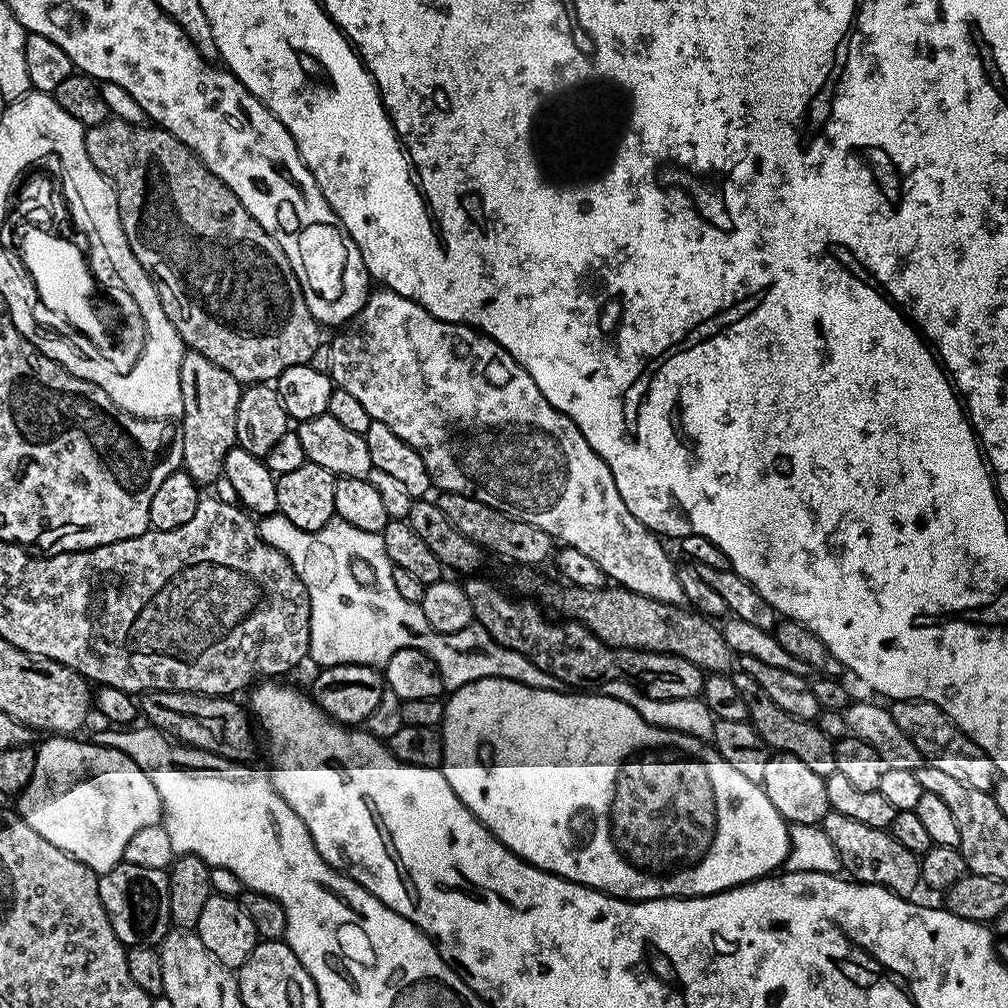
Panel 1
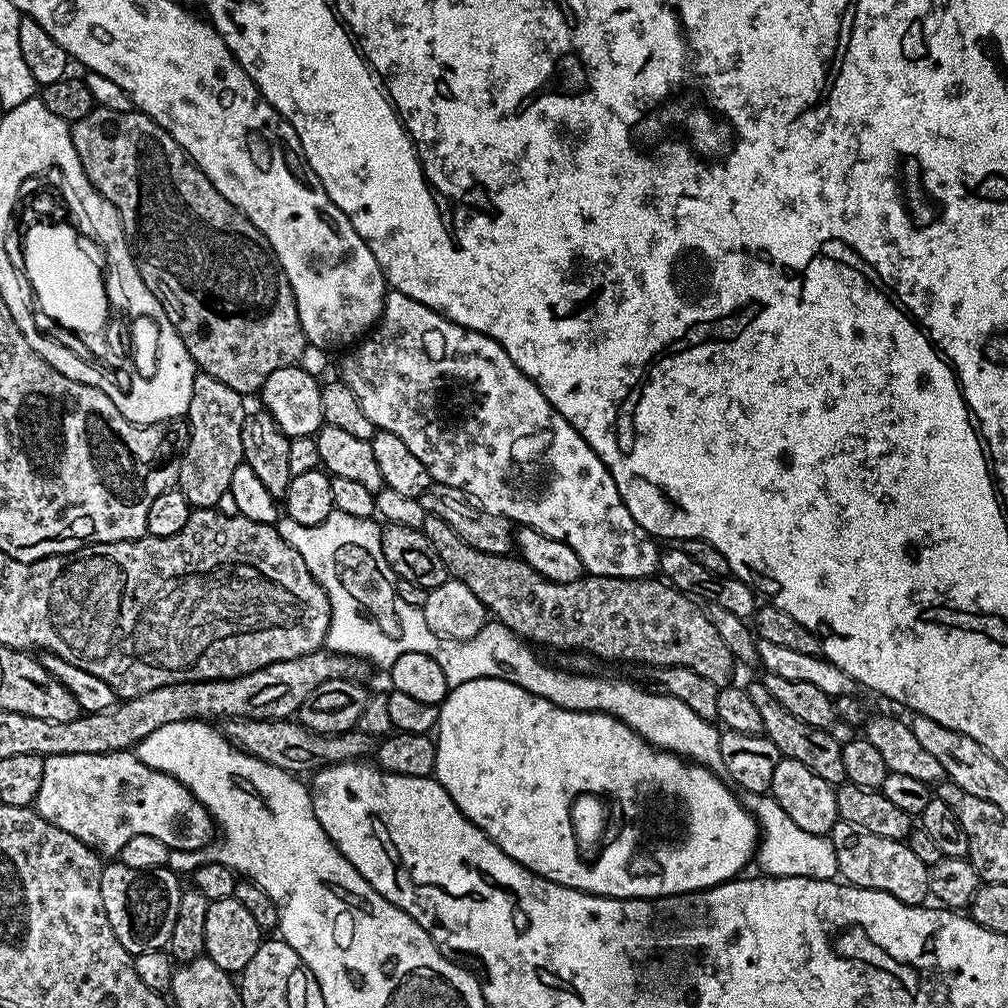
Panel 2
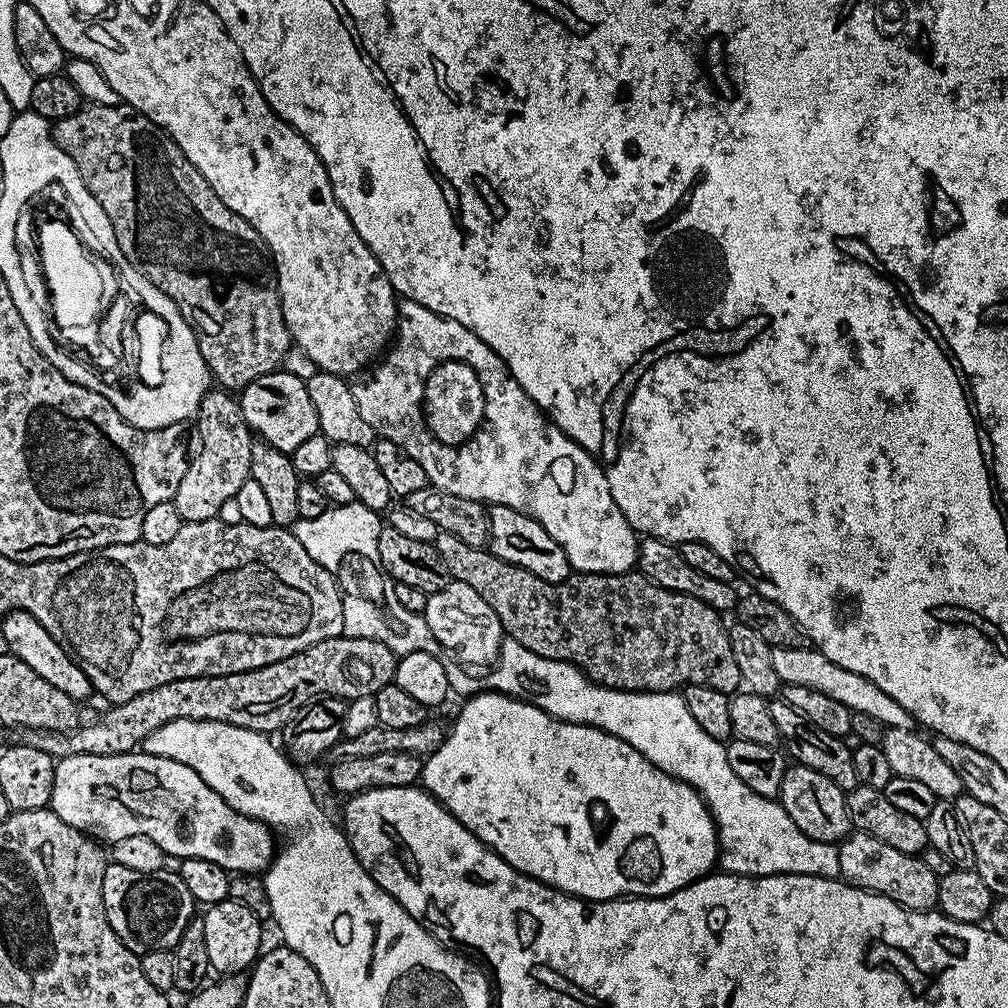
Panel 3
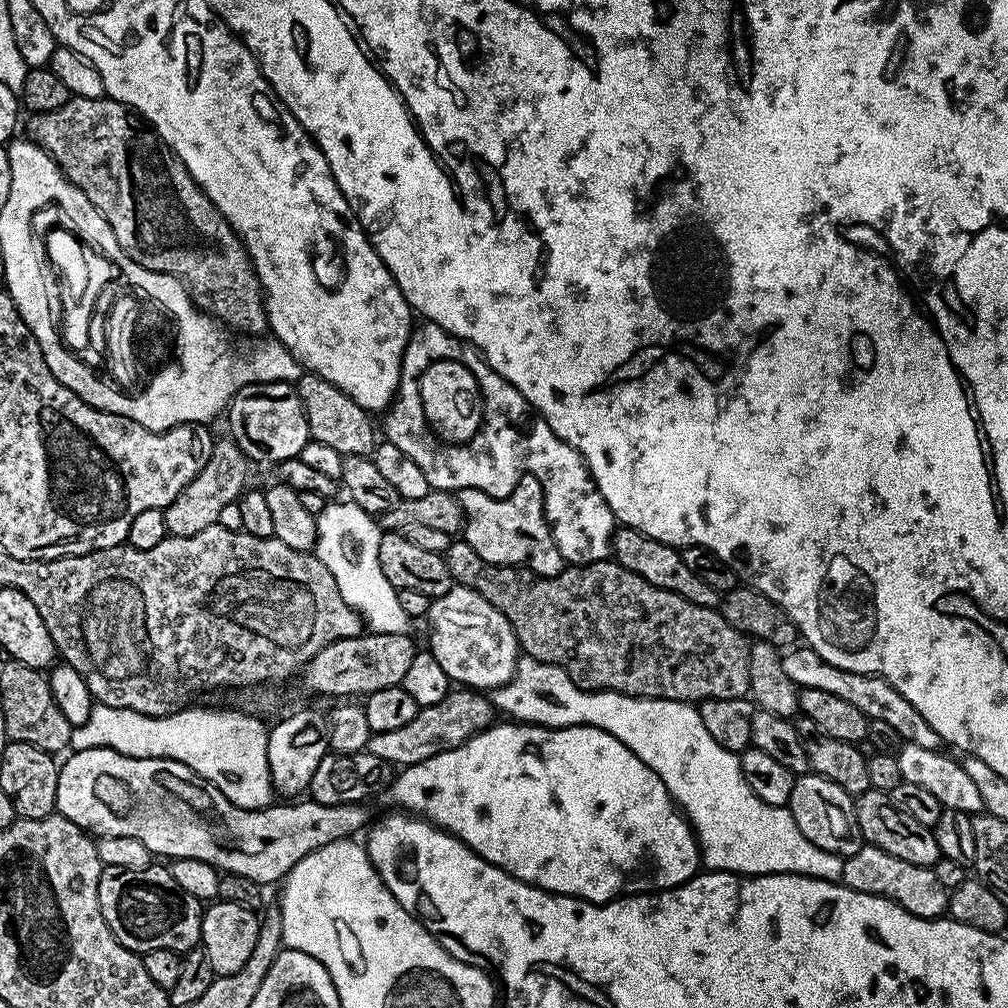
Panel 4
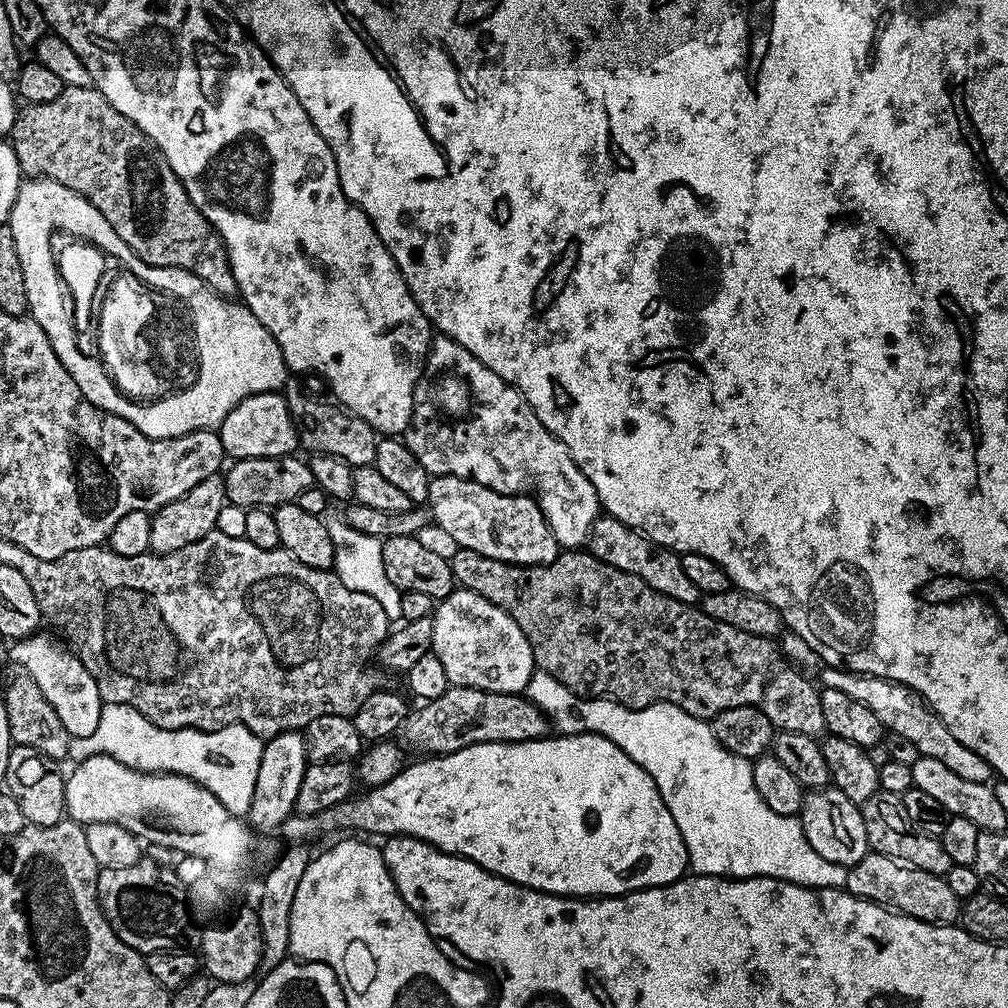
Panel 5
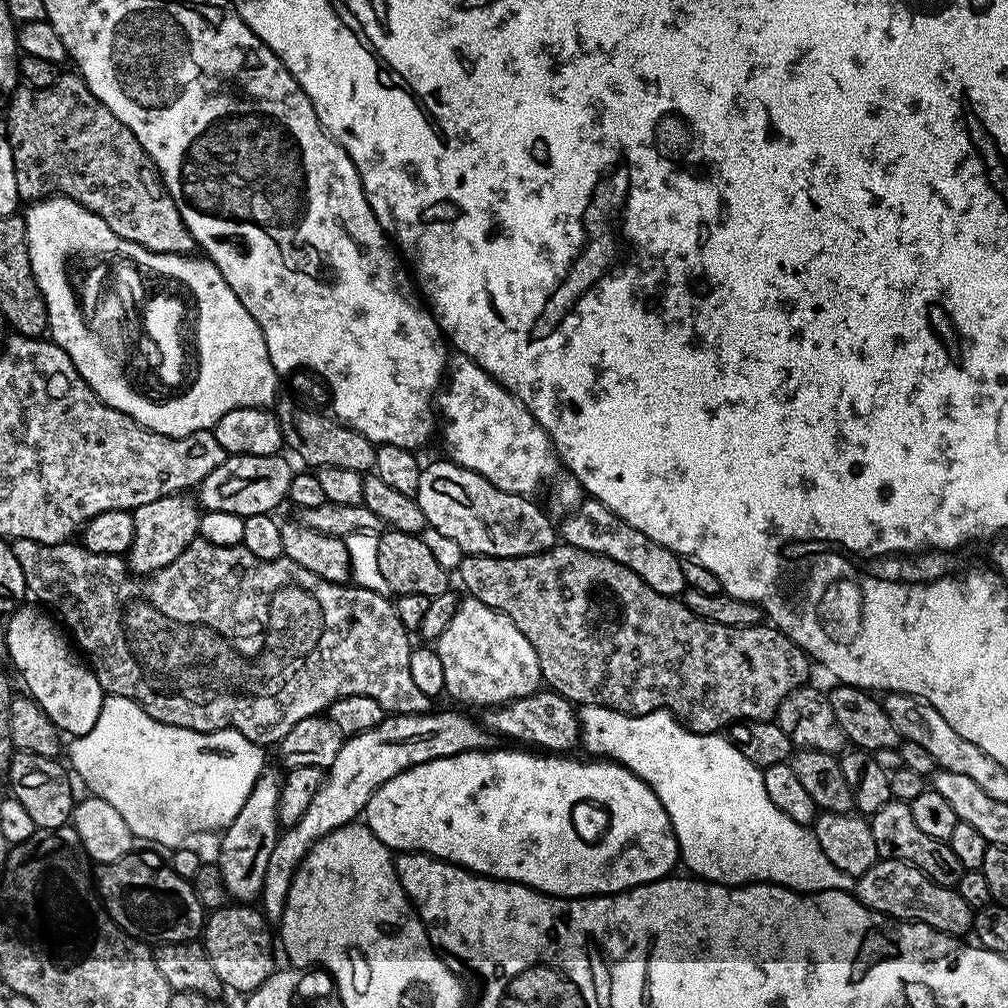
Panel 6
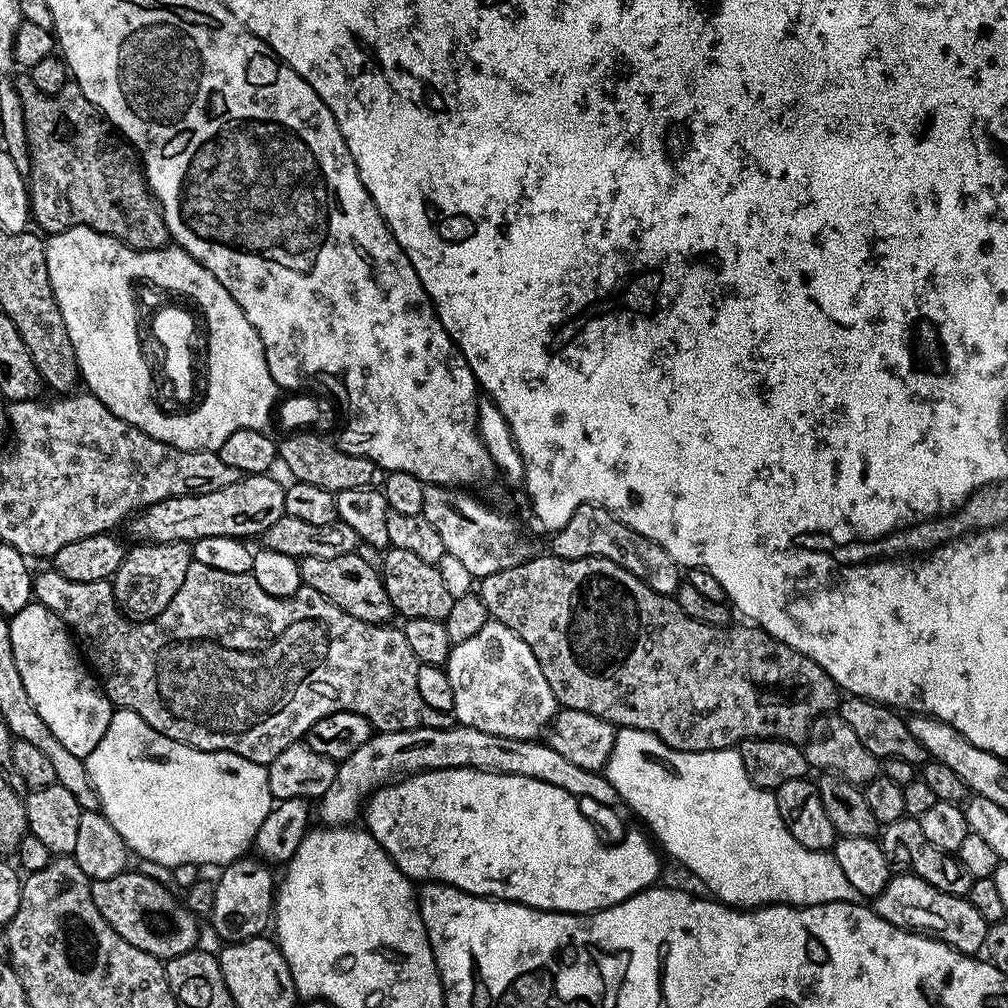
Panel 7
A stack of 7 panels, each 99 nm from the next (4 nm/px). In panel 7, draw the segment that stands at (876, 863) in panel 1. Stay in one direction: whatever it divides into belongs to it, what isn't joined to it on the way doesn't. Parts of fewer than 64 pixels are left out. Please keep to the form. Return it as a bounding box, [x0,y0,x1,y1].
[874,874,989,954]

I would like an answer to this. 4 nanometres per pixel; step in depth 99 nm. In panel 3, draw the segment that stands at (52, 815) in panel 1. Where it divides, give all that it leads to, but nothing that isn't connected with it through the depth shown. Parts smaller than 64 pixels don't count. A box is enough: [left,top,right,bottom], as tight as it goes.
[50,750,274,874]

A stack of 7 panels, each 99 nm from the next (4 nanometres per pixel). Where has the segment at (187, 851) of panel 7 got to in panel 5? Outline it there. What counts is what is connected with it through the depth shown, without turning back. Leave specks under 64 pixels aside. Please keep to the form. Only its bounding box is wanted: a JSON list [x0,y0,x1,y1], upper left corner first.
[69,704,264,817]

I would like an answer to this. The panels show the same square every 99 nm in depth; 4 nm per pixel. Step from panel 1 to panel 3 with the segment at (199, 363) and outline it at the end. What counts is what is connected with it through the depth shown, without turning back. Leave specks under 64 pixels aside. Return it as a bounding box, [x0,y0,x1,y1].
[174,390,254,524]

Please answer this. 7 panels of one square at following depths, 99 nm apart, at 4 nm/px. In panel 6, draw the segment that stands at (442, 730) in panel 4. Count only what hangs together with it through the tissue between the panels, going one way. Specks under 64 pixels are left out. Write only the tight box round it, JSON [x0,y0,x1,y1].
[483,690,582,754]

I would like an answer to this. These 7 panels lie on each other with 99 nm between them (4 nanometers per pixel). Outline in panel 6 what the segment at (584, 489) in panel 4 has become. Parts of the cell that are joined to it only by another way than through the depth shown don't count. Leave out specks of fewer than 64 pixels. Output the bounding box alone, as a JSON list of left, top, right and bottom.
[434,354,582,510]

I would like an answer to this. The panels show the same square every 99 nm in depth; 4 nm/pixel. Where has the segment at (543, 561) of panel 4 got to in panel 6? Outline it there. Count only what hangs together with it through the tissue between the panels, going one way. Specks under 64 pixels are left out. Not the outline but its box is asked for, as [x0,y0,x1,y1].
[415,458,558,556]

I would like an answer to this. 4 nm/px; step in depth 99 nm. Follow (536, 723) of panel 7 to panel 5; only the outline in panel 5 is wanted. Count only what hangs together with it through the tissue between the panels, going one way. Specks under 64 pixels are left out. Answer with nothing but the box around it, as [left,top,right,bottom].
[431,587,536,694]

